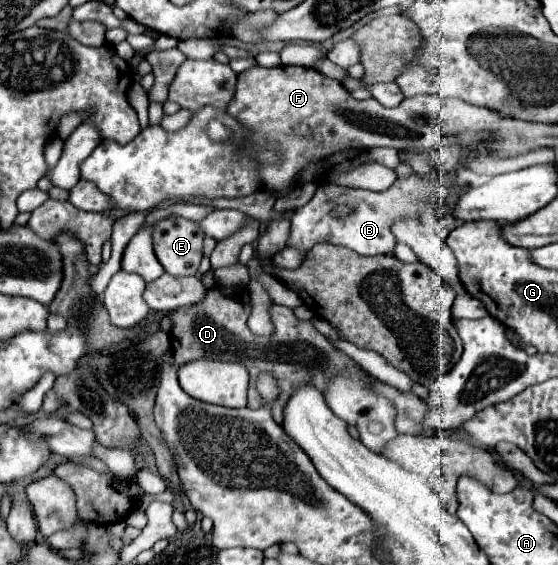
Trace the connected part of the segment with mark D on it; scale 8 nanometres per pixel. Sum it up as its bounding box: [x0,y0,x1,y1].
[164,285,352,425]

